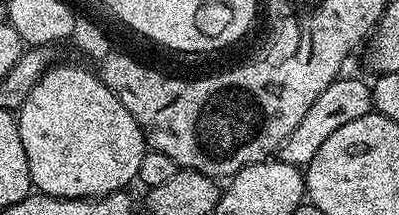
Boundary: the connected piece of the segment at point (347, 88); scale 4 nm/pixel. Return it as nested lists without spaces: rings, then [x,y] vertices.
[[[336,78],[333,84],[329,84],[329,88],[325,88],[325,92],[321,92],[321,96],[317,96],[317,100],[313,100],[301,124],[297,124],[297,128],[293,128],[293,132],[289,132],[287,139],[281,143],[277,151],[278,161],[305,168],[313,156],[317,156],[317,148],[321,148],[321,144],[325,144],[325,140],[329,140],[337,128],[352,120],[361,120],[361,116],[372,113],[372,110],[371,86],[368,83],[363,83],[359,78]]]

